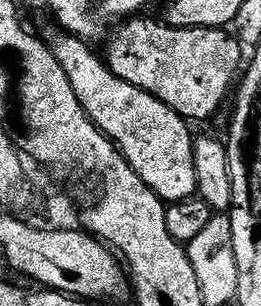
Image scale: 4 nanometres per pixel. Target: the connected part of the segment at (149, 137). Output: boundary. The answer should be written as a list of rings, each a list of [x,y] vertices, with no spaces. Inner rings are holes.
[[[43,18],[37,19],[33,28],[38,37],[48,43],[54,59],[64,69],[87,117],[114,142],[142,182],[165,202],[192,197],[196,184],[192,158],[194,139],[188,121],[151,93],[117,77],[78,35],[69,34],[58,23]]]

